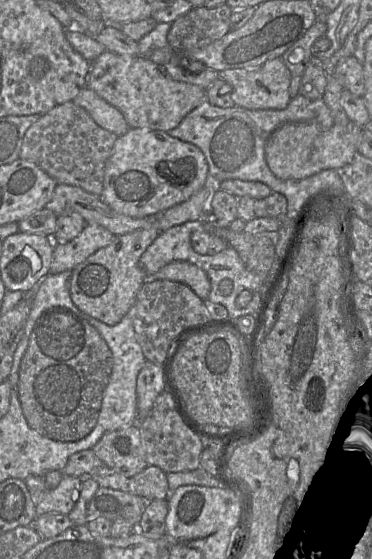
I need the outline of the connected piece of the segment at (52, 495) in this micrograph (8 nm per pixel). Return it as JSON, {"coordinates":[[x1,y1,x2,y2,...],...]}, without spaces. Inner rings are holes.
{"coordinates":[[64,475,56,488,32,495,36,516,51,512,68,515,79,499,80,489,81,478]]}

